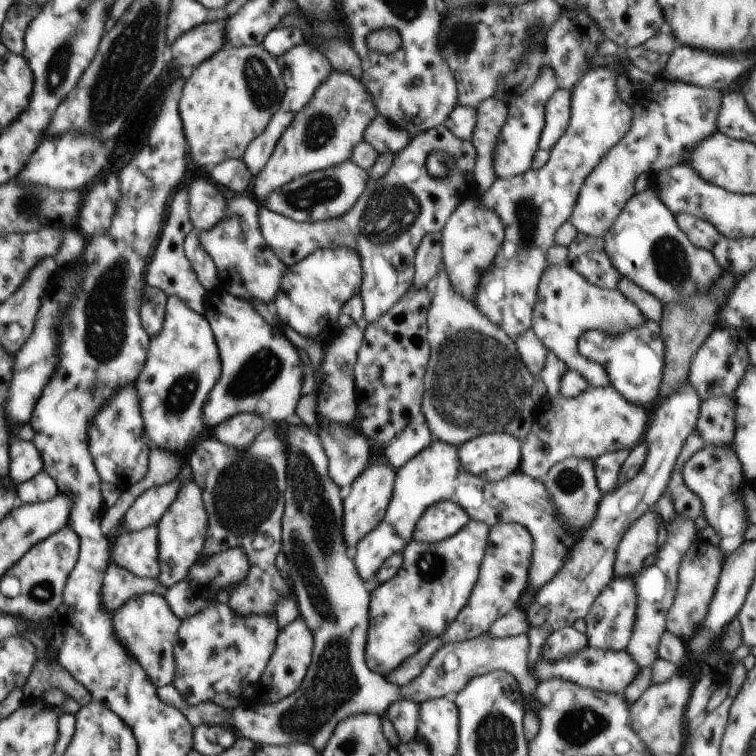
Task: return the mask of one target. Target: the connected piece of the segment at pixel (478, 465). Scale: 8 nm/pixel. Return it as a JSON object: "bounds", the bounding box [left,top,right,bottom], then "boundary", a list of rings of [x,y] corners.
{"bounds":[459,431,521,481],"boundary":[[[497,431],[473,437],[459,444],[462,467],[484,481],[500,481],[517,473],[521,462],[521,442],[514,436]]]}

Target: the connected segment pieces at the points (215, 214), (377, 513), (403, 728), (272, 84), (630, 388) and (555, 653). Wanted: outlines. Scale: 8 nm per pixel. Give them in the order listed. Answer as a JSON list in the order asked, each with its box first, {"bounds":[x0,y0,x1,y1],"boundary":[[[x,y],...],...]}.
[{"bounds":[187,178,227,231],"boundary":[[[210,178],[190,182],[187,192],[187,210],[196,231],[208,231],[225,218],[227,199]]]},{"bounds":[343,463,396,552],"boundary":[[[370,463],[355,479],[355,482],[350,486],[349,490],[344,492],[343,538],[347,548],[351,552],[353,552],[356,544],[384,519],[393,494],[396,476],[396,469],[389,463]]]},{"bounds":[384,699,419,743],"boundary":[[[397,699],[386,710],[384,716],[392,722],[401,743],[416,738],[419,711],[419,703],[412,699]]]},{"bounds":[178,44,286,171],"boundary":[[[262,44],[224,47],[198,67],[194,67],[192,76],[184,82],[180,102],[178,102],[183,134],[189,145],[192,162],[208,168],[208,171],[227,159],[243,158],[250,142],[262,134],[270,123],[270,118],[280,108],[286,86],[276,58],[271,56]]]},{"bounds":[577,320,665,405],"boundary":[[[647,320],[618,335],[600,330],[590,330],[580,336],[577,348],[587,360],[600,364],[608,374],[611,385],[627,402],[640,405],[650,404],[659,394],[665,366],[665,345],[660,337],[659,324]]]},{"bounds":[540,627,587,659],"boundary":[[[563,627],[552,632],[542,647],[540,657],[560,659],[587,646],[585,634],[577,632],[573,627]]]}]

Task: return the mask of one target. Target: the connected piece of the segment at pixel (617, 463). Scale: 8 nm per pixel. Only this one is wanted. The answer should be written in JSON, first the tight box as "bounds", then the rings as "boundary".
{"bounds":[593,449,630,495],"boundary":[[[630,449],[608,451],[593,462],[597,486],[602,495],[612,493],[617,488],[620,470],[630,452]]]}

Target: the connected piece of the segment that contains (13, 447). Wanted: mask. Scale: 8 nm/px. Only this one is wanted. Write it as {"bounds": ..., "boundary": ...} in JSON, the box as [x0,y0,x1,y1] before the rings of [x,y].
{"bounds":[9,438,43,486],"boundary":[[[16,438],[9,446],[11,458],[9,478],[13,481],[14,486],[35,478],[43,471],[42,456],[32,441],[27,442]]]}

